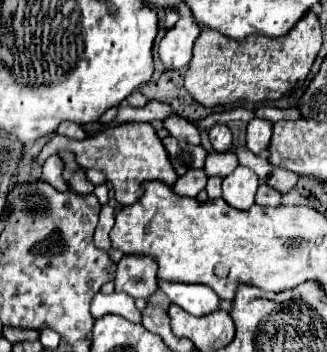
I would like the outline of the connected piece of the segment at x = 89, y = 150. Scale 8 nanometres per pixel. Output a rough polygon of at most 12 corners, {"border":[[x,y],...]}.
{"border":[[125,123],[85,141],[55,135],[43,161],[73,151],[99,169],[121,205],[143,181],[173,185],[169,155],[151,123]]}

